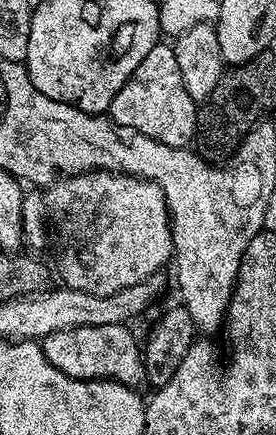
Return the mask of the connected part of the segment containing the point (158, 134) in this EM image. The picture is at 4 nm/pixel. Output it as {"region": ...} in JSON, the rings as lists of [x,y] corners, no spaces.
{"region":[[[158,44],[143,56],[139,68],[131,72],[127,84],[115,92],[111,100],[107,114],[113,119],[113,123],[123,128],[131,128],[143,136],[149,136],[151,140],[159,140],[159,144],[168,146],[188,147],[194,141],[197,132],[198,103],[191,96],[187,96],[187,88],[183,88],[183,75],[179,73],[179,64],[175,61],[175,52],[172,45]]]}

